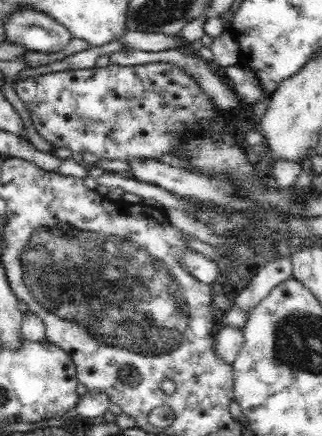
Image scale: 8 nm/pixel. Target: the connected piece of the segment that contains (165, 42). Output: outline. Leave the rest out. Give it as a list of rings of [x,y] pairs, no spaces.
[[[129,30],[121,41],[128,47],[140,49],[141,51],[169,51],[169,49],[178,49],[184,45],[184,38],[181,34],[167,34],[165,32],[146,32],[139,30]]]

